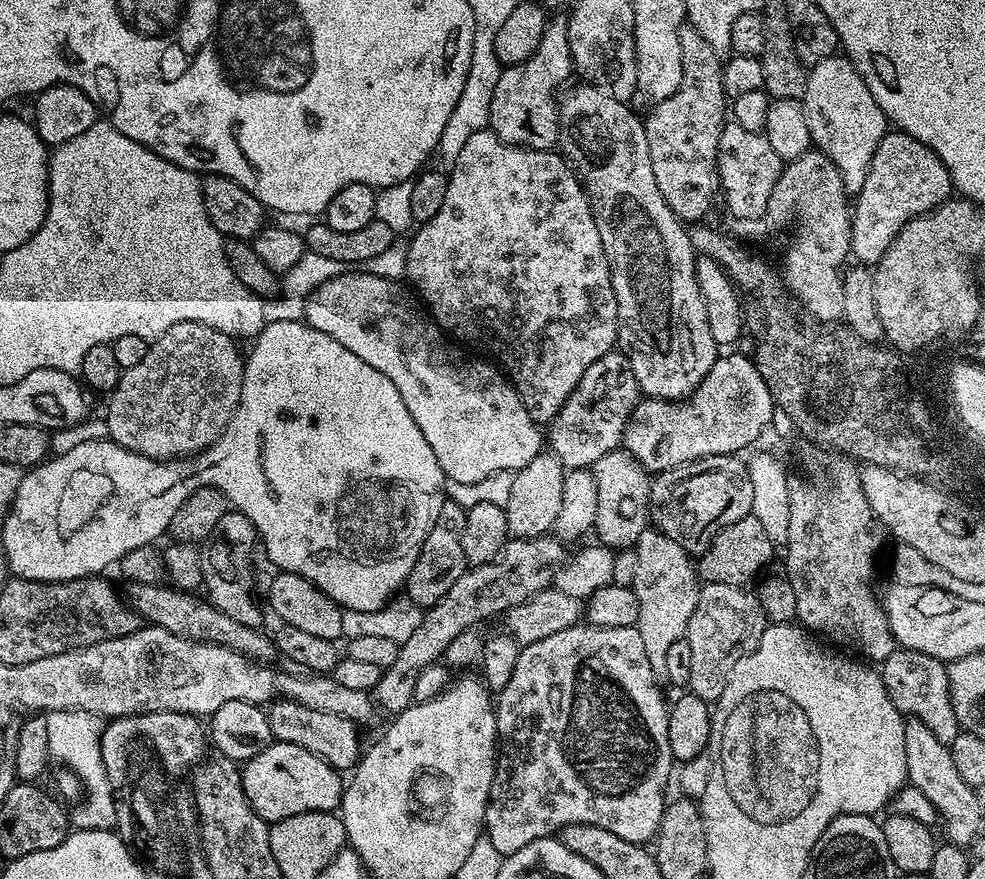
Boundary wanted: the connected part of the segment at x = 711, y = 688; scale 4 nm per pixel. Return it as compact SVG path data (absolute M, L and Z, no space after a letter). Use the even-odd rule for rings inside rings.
M704 584L698 594L698 606L690 614L686 638L690 642L690 682L688 688L709 702L720 699L730 670L748 652L756 649L770 621L764 615L755 591L738 584Z

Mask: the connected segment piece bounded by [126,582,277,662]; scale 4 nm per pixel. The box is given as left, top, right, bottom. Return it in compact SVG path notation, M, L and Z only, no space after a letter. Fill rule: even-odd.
M129 583L127 603L141 621L166 630L175 636L184 636L188 640L201 640L204 644L220 644L223 648L233 648L236 652L248 657L253 662L268 662L271 656L277 655L273 637L264 630L247 628L242 622L234 622L230 614L222 614L212 601L200 594L188 590L177 590L175 587L160 584Z

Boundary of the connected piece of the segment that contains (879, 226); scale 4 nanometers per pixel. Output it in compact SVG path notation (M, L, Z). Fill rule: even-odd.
M899 130L885 132L874 150L866 182L854 196L851 255L857 256L861 265L874 266L911 220L943 204L953 192L946 166L926 145Z

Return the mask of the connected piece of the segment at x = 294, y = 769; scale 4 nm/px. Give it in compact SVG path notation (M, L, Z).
M277 740L266 746L262 754L247 761L242 768L242 786L246 798L252 809L267 820L269 825L274 825L280 820L290 818L294 814L306 814L307 812L336 812L340 801L344 799L345 781L340 781L341 773L331 768L325 760L318 758L316 754L310 754L310 750L302 750L302 746L294 746L290 742Z

